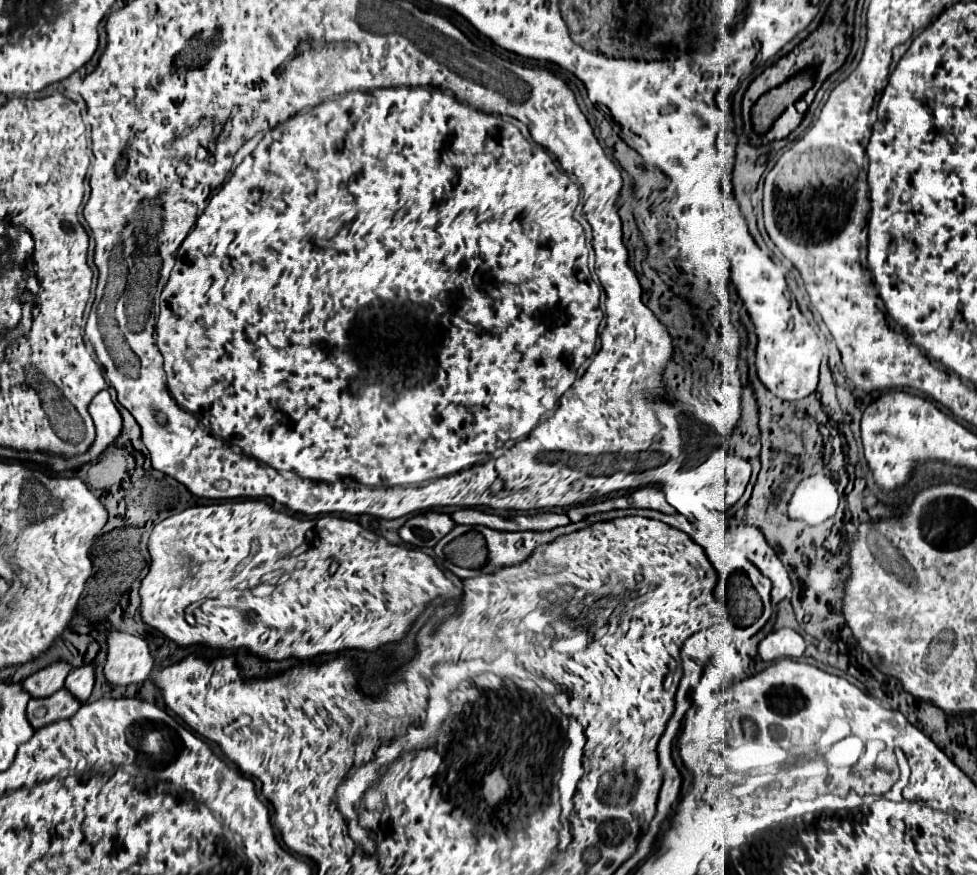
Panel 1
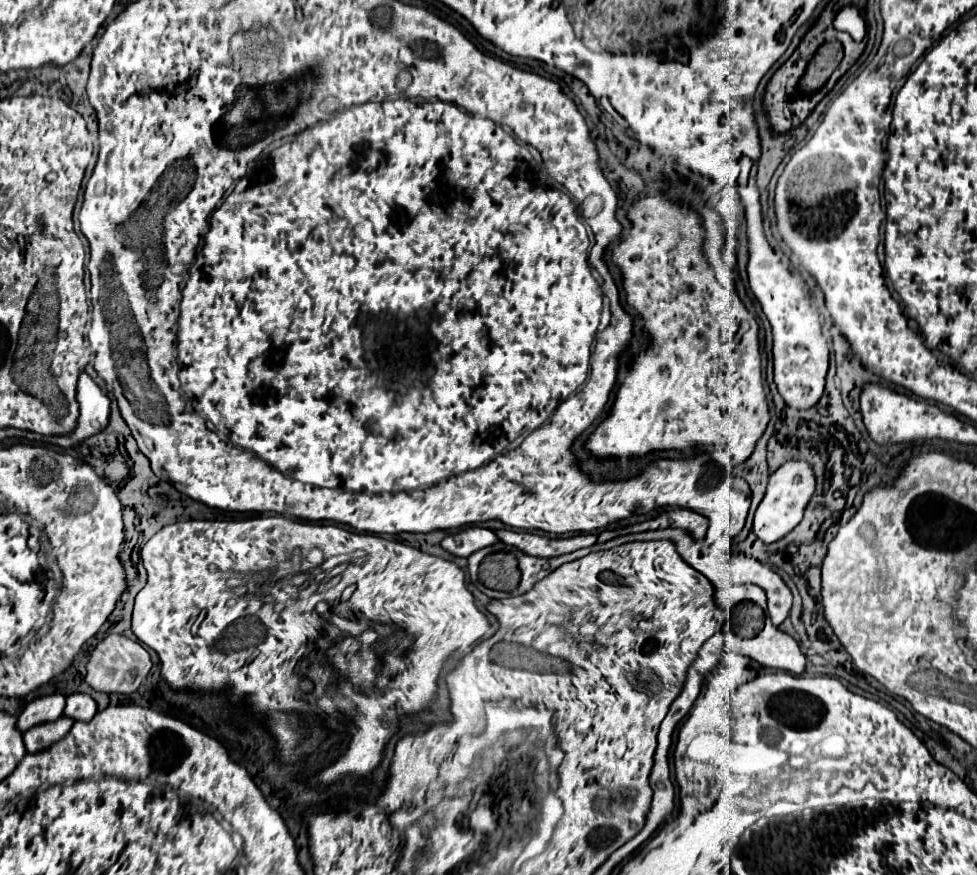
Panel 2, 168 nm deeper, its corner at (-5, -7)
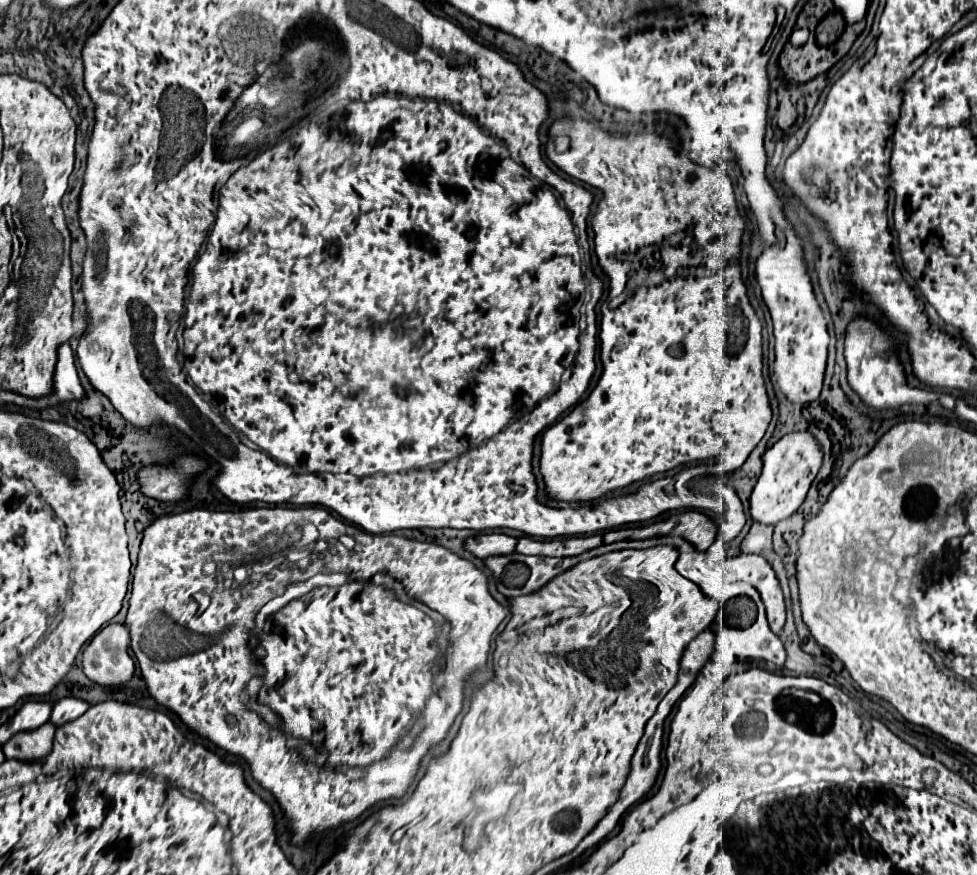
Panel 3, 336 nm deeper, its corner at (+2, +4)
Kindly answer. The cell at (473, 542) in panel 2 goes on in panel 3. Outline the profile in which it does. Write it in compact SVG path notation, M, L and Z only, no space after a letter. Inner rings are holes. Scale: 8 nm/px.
M478 533L476 537L468 537L464 541L464 547L472 555L484 559L484 557L490 557L490 555L514 553L516 539L510 537L510 535L504 535L504 533Z

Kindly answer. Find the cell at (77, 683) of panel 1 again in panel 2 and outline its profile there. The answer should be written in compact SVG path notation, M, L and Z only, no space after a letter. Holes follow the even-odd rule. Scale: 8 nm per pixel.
M71 694L67 696L67 706L65 706L65 716L69 716L75 722L89 722L97 712L97 704L91 696L87 694Z

